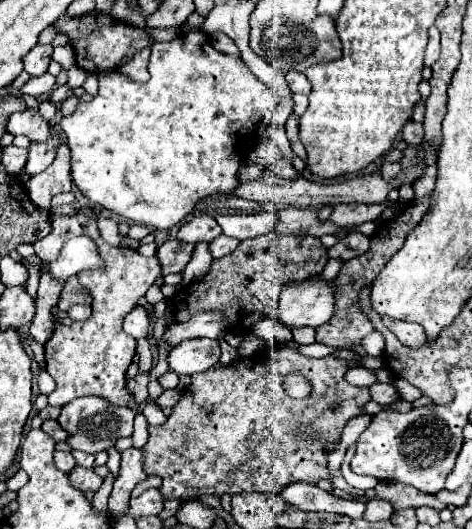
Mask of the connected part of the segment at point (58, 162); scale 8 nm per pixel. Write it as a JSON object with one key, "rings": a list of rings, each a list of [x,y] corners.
{"rings":[[[67,145],[59,147],[57,149],[57,155],[55,155],[55,161],[45,169],[41,171],[39,175],[31,177],[27,181],[27,193],[31,195],[31,201],[37,205],[37,207],[43,207],[43,209],[51,209],[51,199],[57,195],[57,193],[65,193],[65,191],[71,191],[71,165],[69,165],[69,149]]]}

